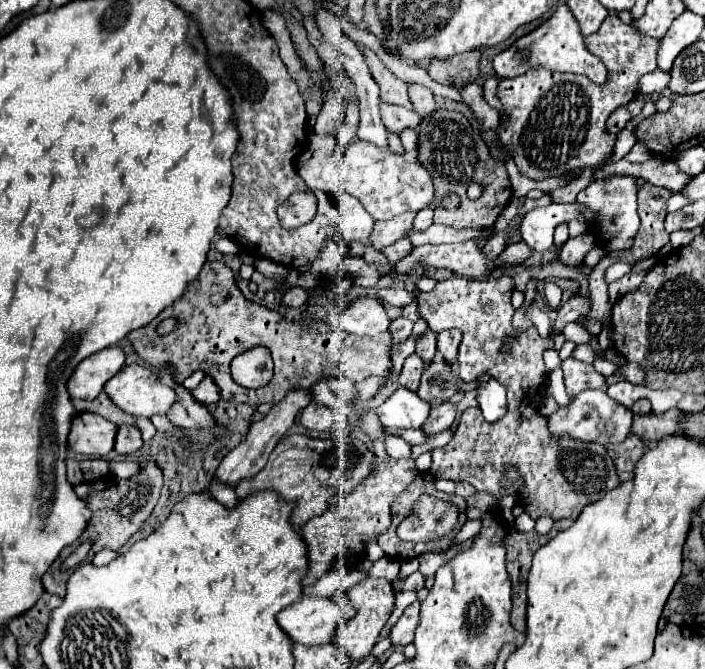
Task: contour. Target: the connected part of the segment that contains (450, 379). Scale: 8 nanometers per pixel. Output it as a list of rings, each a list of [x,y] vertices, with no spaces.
[[[436,357],[426,365],[416,393],[420,399],[426,399],[428,403],[434,399],[446,403],[452,399],[452,395],[460,393],[458,381],[460,377],[456,375],[456,365],[444,361],[442,357]]]

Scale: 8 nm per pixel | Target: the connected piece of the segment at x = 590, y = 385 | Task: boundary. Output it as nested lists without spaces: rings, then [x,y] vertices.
[[[572,357],[564,361],[564,381],[570,399],[586,389],[602,389],[602,391],[608,389],[606,379],[592,365],[576,361]]]

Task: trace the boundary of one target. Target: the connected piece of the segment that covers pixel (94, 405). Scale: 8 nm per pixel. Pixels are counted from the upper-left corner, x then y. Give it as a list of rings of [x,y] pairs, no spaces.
[[[102,391],[94,401],[80,401],[80,399],[72,399],[72,403],[74,403],[76,411],[80,411],[80,413],[82,413],[82,411],[98,413],[98,415],[102,415],[104,419],[108,419],[108,421],[116,423],[116,425],[122,425],[122,423],[130,425],[130,423],[134,423],[134,417],[130,417],[130,415],[128,415],[128,413],[124,413],[120,407],[116,407],[104,391]]]

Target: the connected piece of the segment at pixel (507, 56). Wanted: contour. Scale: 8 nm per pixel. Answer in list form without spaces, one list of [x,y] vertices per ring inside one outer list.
[[[560,5],[550,19],[540,23],[534,31],[520,37],[516,43],[512,43],[508,49],[496,53],[496,57],[494,57],[494,71],[500,79],[518,77],[518,75],[526,73],[530,67],[532,69],[544,67],[550,71],[578,73],[578,75],[584,75],[598,85],[604,85],[608,79],[606,65],[584,47],[584,37],[580,33],[578,21],[574,19],[572,11],[566,5]]]

